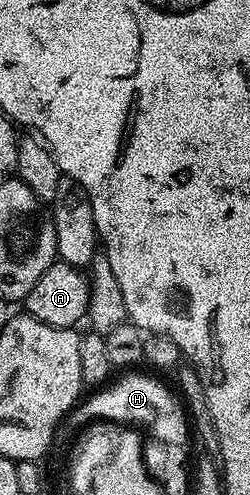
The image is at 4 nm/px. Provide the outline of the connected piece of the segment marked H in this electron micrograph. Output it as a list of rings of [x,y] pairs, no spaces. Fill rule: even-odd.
[[[131,370],[119,375],[118,380],[113,379],[110,383],[107,383],[104,387],[93,391],[92,396],[88,395],[76,406],[72,408],[65,417],[62,425],[57,427],[55,441],[68,442],[75,434],[76,430],[82,426],[94,421],[94,420],[108,420],[110,422],[120,422],[122,426],[133,426],[146,428],[150,431],[151,437],[162,442],[166,442],[168,445],[178,445],[185,447],[187,445],[188,434],[190,438],[190,424],[186,415],[186,408],[181,400],[181,397],[173,390],[173,392],[158,379],[148,375],[140,373],[140,370]]]

